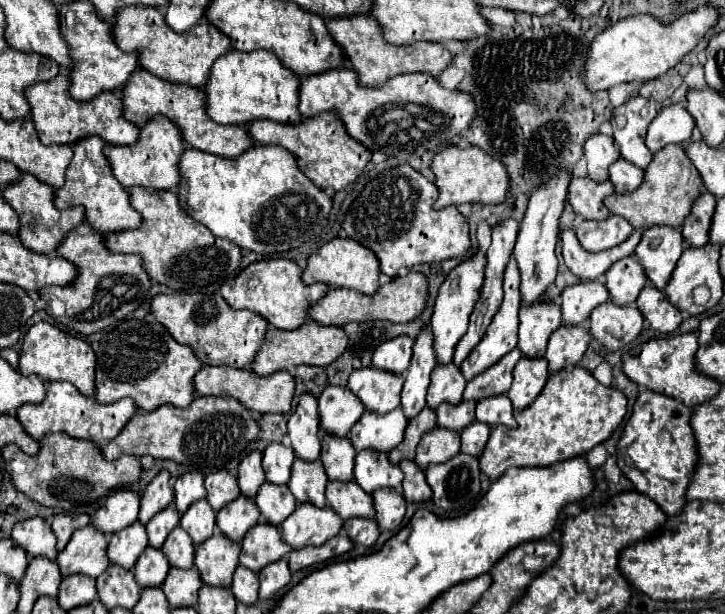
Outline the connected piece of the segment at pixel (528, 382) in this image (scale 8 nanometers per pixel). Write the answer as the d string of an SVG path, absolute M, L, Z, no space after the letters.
M522 356L514 368L514 380L508 392L514 408L530 406L536 396L542 392L548 380L548 362L546 358L526 358Z

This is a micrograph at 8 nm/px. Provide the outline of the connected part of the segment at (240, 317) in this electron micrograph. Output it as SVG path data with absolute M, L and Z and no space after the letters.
M156 294L150 300L150 314L168 328L170 336L178 344L194 348L194 354L202 364L210 366L230 366L230 368L248 368L262 346L268 322L262 316L248 310L234 310L226 304L220 294Z

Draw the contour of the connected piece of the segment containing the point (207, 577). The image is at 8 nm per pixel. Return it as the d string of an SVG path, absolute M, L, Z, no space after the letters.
M216 532L202 546L196 546L194 564L200 570L202 582L228 588L232 584L232 574L238 566L238 554L240 544L226 540L222 532Z

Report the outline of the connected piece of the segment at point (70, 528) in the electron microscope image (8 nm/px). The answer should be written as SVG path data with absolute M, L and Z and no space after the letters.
M56 514L54 520L52 520L52 530L58 538L58 552L64 550L64 546L68 544L70 536L74 534L76 528L82 528L90 522L88 514L76 514L76 516L68 516L68 514Z

